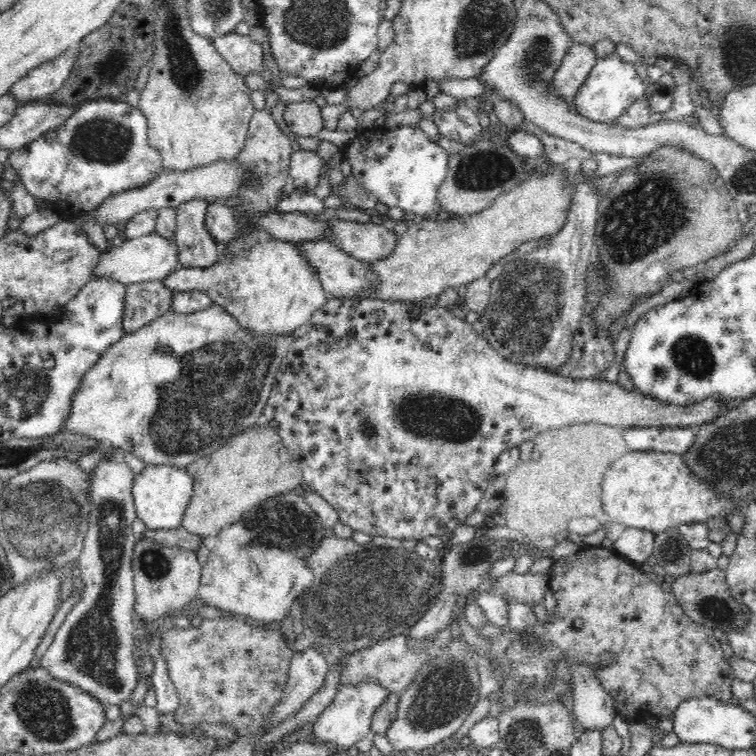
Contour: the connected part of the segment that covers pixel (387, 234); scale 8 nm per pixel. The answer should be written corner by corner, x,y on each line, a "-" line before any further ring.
341,218
324,221
328,225
326,240
347,255
367,262
380,260
394,250
398,235
381,224
360,223

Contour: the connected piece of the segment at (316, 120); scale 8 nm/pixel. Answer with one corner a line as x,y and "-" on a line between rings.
314,100
287,104
282,113
288,129
301,137
314,137
324,130
320,106

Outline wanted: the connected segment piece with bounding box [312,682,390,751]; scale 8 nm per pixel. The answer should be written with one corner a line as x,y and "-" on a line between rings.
374,682
364,684
364,686
342,686
339,688
335,699
313,723
314,744
324,744
333,751
336,748
346,749
354,746
371,731
372,716
374,716
376,708
386,700
388,694
390,692
386,688

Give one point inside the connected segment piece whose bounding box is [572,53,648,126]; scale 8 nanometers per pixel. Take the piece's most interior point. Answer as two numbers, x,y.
613,85

